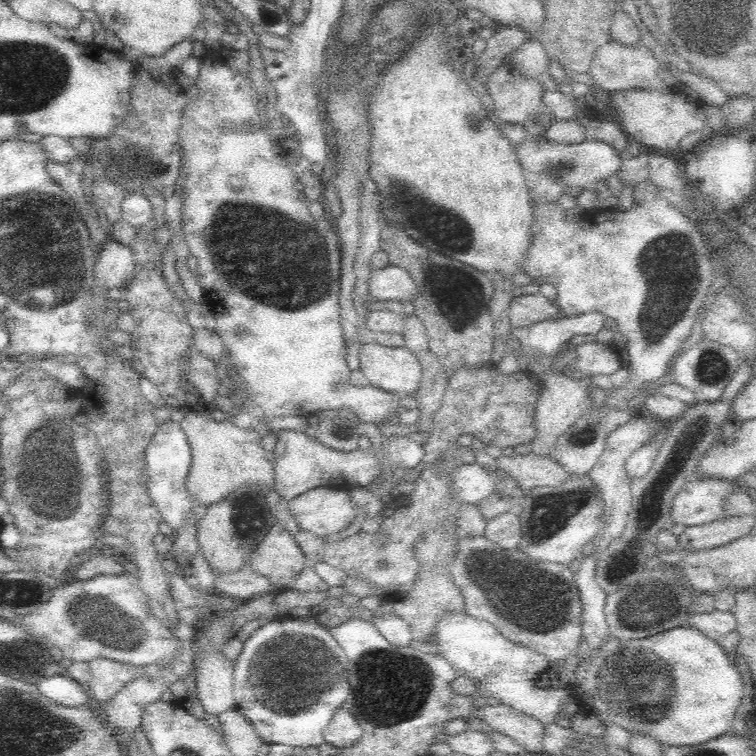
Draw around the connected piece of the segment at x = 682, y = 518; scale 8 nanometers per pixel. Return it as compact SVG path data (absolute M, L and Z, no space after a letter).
M692 474L673 498L670 525L696 526L724 517L725 498L738 486L734 481L699 478Z

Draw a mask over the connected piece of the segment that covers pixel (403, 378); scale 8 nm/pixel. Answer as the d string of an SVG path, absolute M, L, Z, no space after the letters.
M372 338L358 347L359 369L370 383L369 388L378 387L396 393L403 398L415 394L420 386L422 371L417 356L409 348L384 346Z

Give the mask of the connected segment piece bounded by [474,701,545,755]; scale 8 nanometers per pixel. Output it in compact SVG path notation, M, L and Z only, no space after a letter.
M480 701L476 708L478 710L474 712L474 716L486 722L482 726L514 739L523 749L524 755L544 752L542 739L545 725L538 720L506 704L487 706Z

